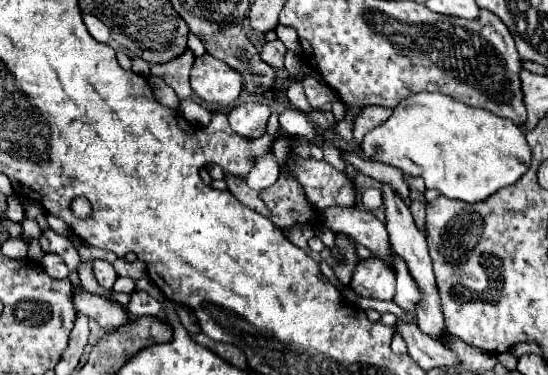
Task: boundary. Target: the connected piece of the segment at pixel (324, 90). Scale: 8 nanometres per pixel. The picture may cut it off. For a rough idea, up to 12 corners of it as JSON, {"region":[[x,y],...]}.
{"region":[[303,78],[305,96],[313,110],[339,102],[327,84]]}

